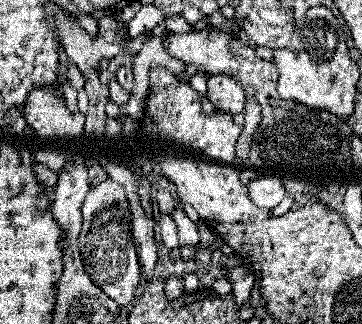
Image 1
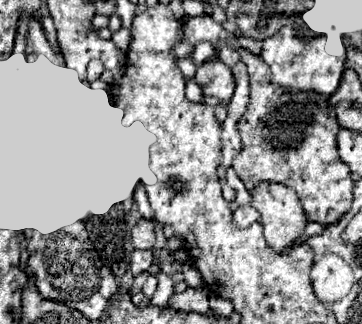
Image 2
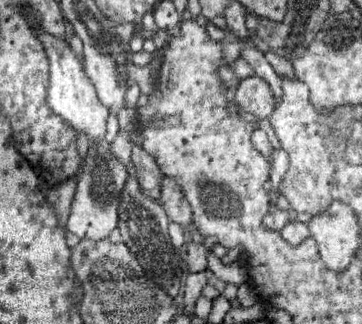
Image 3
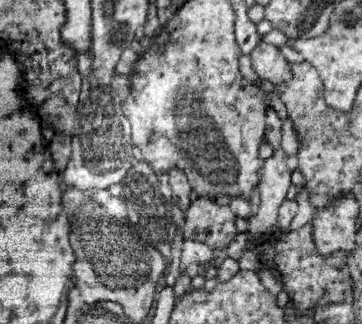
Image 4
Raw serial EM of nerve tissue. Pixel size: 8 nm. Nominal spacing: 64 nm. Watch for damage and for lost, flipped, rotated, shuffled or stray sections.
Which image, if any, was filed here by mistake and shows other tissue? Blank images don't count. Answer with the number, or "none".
none

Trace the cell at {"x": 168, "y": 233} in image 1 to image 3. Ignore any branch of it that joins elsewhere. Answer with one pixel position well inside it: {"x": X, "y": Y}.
{"x": 195, "y": 281}

